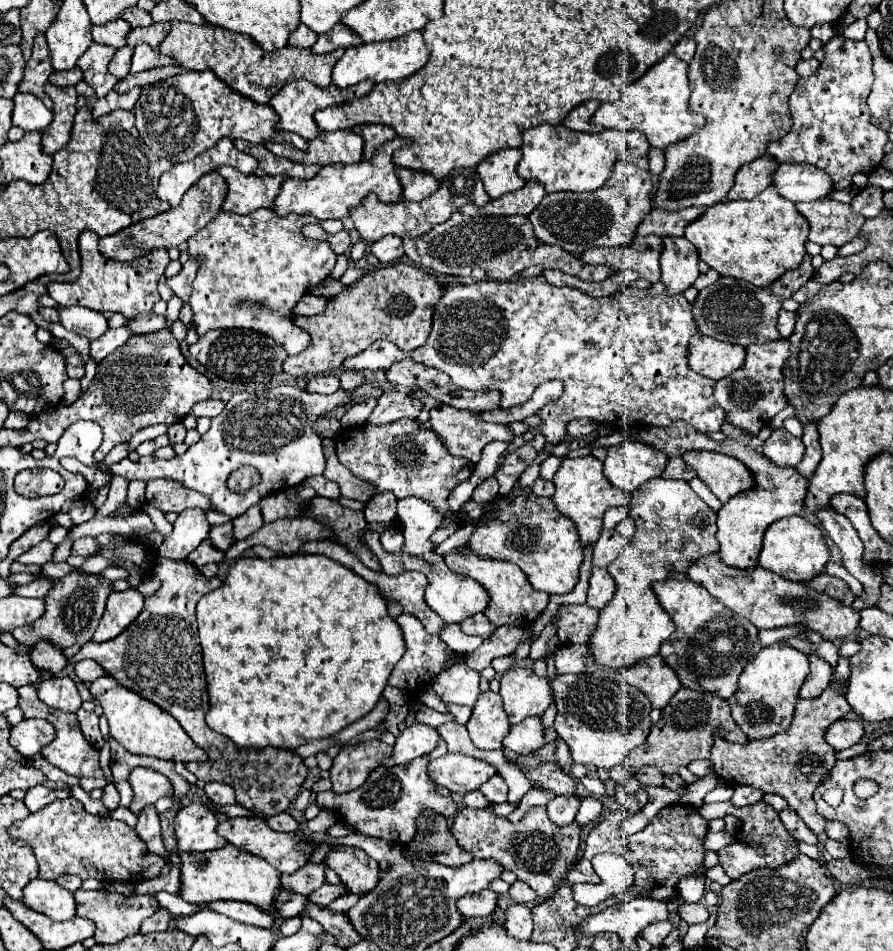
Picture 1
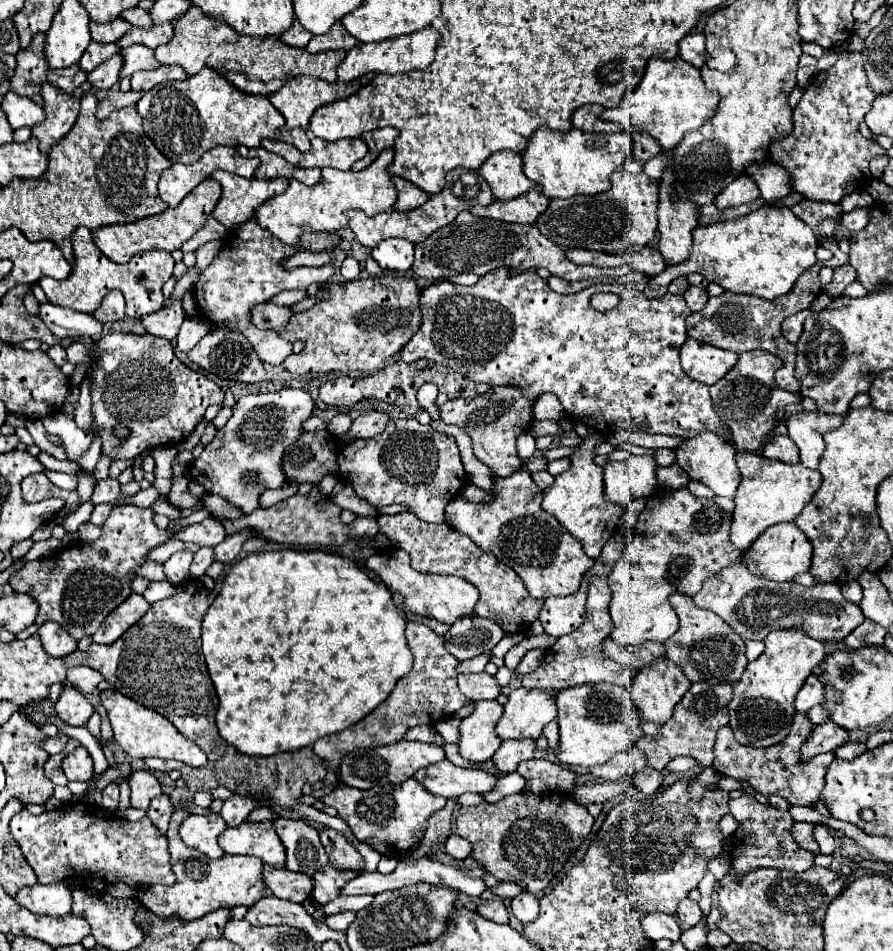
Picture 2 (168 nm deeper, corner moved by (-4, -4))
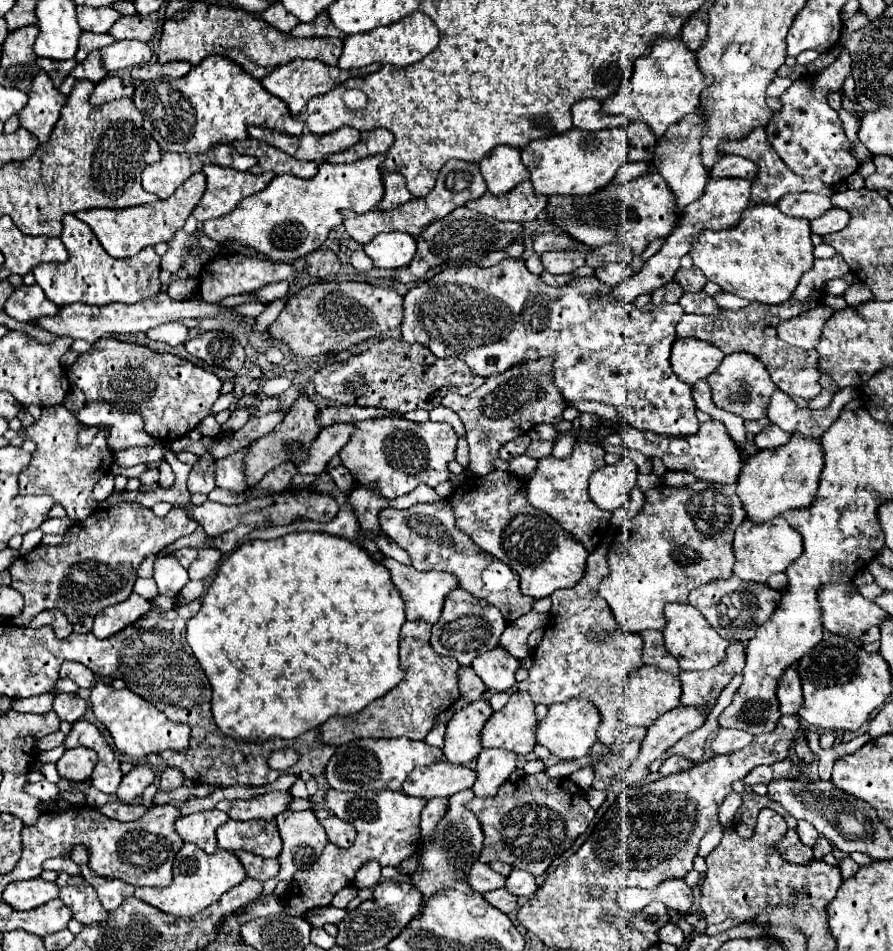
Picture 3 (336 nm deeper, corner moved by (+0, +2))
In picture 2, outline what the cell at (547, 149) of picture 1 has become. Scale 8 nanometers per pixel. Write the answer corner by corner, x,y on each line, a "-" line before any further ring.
538,130
528,144
524,158
524,172
542,186
546,198
572,198
576,194
600,194
610,188
610,176
632,156
632,138
628,132
616,134
588,134
580,130
544,132

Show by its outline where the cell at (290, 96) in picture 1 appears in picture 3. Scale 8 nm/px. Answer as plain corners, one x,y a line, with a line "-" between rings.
292,60
288,64
280,66
280,68
274,68
268,76
264,76
262,78
262,86
270,94
278,96
288,106
288,110
290,110
292,116
298,116
306,108
306,104
308,104
310,98
314,98
318,94
326,94
332,88
344,84
348,78
364,76
366,72
368,72
366,68
360,68
360,70
340,70
338,66
326,66
326,64
318,62
318,60

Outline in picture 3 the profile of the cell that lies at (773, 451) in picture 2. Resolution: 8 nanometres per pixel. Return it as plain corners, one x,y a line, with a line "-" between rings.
770,424
768,428
764,428
760,434
756,434
756,446
762,450
762,448
778,448
778,446
784,446
788,444
790,440
790,434
782,432
778,426

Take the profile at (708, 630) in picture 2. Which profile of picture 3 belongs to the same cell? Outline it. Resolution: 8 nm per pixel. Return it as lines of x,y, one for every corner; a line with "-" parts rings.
666,604
664,616
668,620
668,626
664,628
664,642
672,656
676,656
680,670
710,670
716,664
720,664
726,656
726,650
730,646
730,640
724,640
714,628
700,616
698,608
692,608
692,604

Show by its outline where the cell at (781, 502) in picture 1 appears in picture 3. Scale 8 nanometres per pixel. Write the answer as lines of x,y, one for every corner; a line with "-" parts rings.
800,434
792,436
786,446
758,450
754,456
748,456
742,462
742,472
738,478
738,498
746,510
746,518
754,524
768,522
776,516
786,514
788,510
810,506
816,498
818,478
822,472
822,450
818,438
804,438

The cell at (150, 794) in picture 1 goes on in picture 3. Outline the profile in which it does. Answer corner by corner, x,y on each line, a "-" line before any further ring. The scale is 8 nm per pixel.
134,766
134,770
122,778
116,796
126,804
134,802
136,798
140,798
144,788
150,786
152,782
154,782
154,772
148,766

